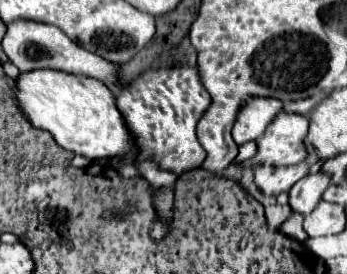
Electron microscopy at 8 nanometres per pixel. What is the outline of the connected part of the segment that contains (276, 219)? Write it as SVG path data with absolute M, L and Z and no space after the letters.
M274 205L274 207L265 208L265 216L270 229L280 229L282 221L290 215L288 205Z

